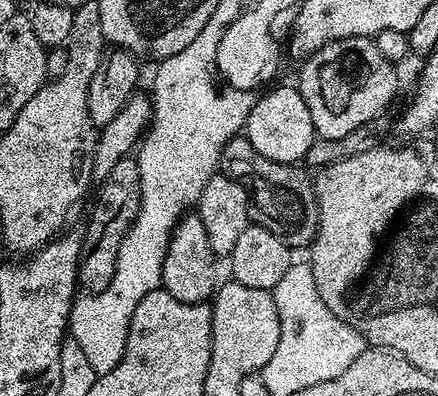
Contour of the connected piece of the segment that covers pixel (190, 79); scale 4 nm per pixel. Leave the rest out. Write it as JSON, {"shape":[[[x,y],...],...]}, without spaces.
{"shape":[[[219,16],[206,19],[206,27],[198,31],[194,43],[190,47],[182,47],[178,55],[170,55],[166,60],[155,66],[156,78],[152,81],[150,96],[152,99],[152,120],[138,146],[140,161],[140,178],[142,179],[142,203],[130,231],[126,231],[126,239],[122,239],[122,247],[118,247],[118,267],[114,267],[114,279],[110,279],[110,287],[101,293],[77,296],[72,303],[72,313],[68,316],[68,333],[82,347],[87,362],[99,375],[114,371],[118,363],[124,358],[130,323],[134,319],[134,311],[150,291],[161,288],[162,285],[162,263],[166,259],[168,244],[172,238],[172,232],[180,218],[189,212],[188,209],[197,204],[206,187],[206,183],[217,172],[220,163],[220,152],[222,147],[231,136],[222,131],[220,127],[212,125],[206,117],[210,95],[214,97],[214,103],[222,99],[220,89],[214,89],[212,77],[208,72],[214,68],[214,46],[220,41],[222,32],[222,21]]]}

